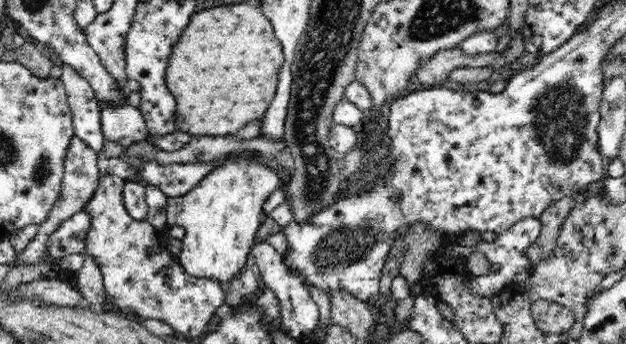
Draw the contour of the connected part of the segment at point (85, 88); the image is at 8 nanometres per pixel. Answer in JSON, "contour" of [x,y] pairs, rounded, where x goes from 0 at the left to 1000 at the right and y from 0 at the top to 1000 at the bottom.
{"contour":[[[101,183],[94,186],[99,189],[96,233],[102,241],[109,302],[115,323],[118,395],[129,407],[129,413],[136,413],[136,419],[157,451],[157,459],[163,462],[166,453],[158,451],[158,445],[163,439],[169,407],[165,401],[165,384],[161,384],[160,302],[150,259],[145,253],[145,244],[136,227],[129,224],[113,192]]]}

